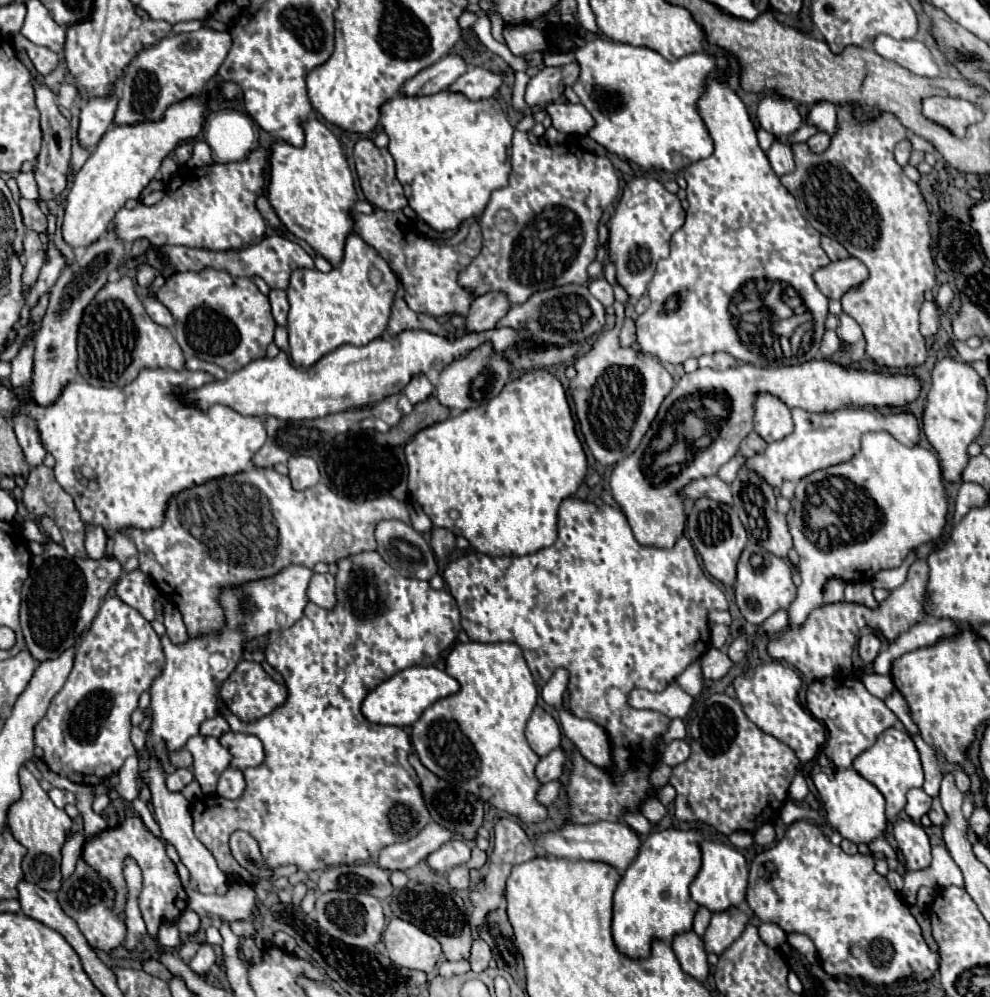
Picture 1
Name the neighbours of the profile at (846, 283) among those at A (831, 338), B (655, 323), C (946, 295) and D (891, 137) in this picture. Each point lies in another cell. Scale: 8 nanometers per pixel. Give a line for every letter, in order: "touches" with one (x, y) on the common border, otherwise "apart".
A: apart
B: touches (817, 285)
C: apart
D: touches (864, 280)

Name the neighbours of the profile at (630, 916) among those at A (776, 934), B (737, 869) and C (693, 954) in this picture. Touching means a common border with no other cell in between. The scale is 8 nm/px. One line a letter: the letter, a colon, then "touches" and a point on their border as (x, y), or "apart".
A: apart
B: touches (697, 871)
C: touches (681, 934)

